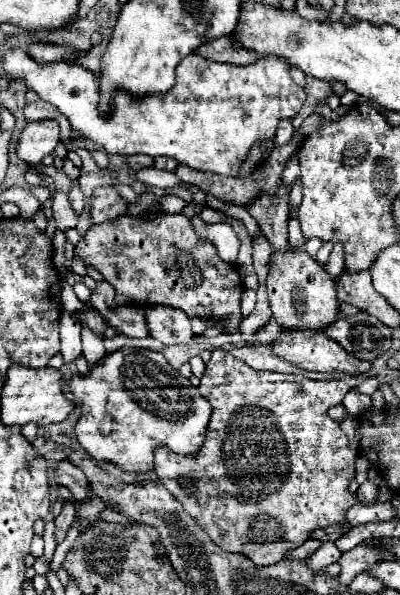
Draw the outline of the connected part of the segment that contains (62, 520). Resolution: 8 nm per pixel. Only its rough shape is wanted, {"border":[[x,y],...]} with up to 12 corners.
{"border":[[66,501],[62,513],[54,519],[56,543],[66,539],[74,523],[74,501]]}

